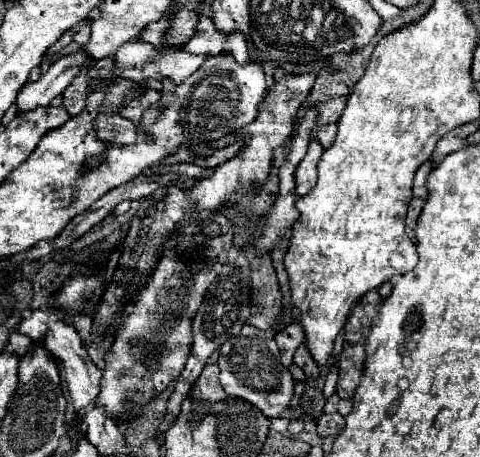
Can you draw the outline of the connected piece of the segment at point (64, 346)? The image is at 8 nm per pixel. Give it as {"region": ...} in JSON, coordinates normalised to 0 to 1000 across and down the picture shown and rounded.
{"region":[[[67,681],[63,694],[46,698],[38,711],[38,724],[42,729],[54,729],[67,737],[71,751],[83,751],[88,759],[96,759],[117,786],[133,790],[133,812],[138,812],[138,838],[142,838],[142,851],[146,851],[146,869],[150,869],[150,882],[158,891],[158,904],[175,899],[204,864],[208,856],[208,812],[204,803],[192,794],[192,786],[183,781],[175,755],[171,755],[171,742],[167,733],[158,729],[158,720],[150,711],[138,711],[133,698],[117,685],[117,681]]]}

